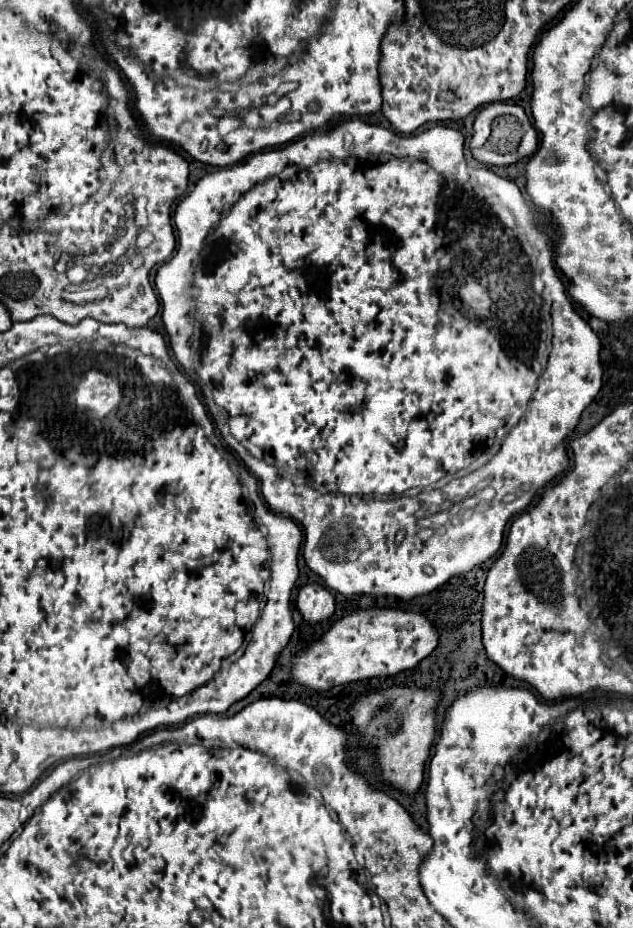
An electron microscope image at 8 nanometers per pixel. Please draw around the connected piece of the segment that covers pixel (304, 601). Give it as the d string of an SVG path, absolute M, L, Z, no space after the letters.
M306 584L298 592L298 602L296 604L298 604L298 610L300 610L304 622L310 624L310 626L322 624L336 610L334 596L320 584Z

